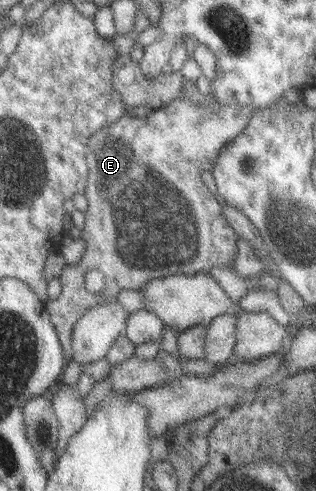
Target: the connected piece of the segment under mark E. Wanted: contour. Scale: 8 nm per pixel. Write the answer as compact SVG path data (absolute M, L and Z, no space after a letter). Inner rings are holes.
M183 80L180 90L180 95L177 95L169 104L166 104L161 109L150 109L150 112L142 117L134 117L128 114L124 114L121 118L118 118L115 122L112 122L107 126L107 132L105 127L103 130L99 130L97 134L91 134L91 138L87 140L87 154L85 154L85 162L87 166L87 178L84 184L84 192L82 193L87 201L87 210L84 213L83 228L80 230L80 239L84 242L84 251L82 257L75 264L66 264L58 276L60 282L60 294L57 295L55 300L47 300L44 303L45 310L47 311L49 320L54 326L57 333L58 341L62 347L63 360L66 365L71 358L71 331L72 326L78 321L78 318L92 306L101 302L111 302L116 300L116 296L119 291L139 291L141 290L151 279L155 277L169 277L171 275L182 274L185 276L191 276L198 272L209 272L212 268L227 268L234 270L234 256L236 253L236 236L233 229L229 226L227 219L223 216L221 206L219 202L215 200L215 196L211 194L209 189L203 185L201 181L201 172L210 170L213 166L214 160L220 152L220 148L226 143L230 143L235 136L237 136L245 125L247 124L249 115L256 110L249 104L219 104L213 100L211 96L201 95L196 89L195 84L189 81ZM159 176L165 184L171 186L171 192L165 192L165 184L159 184ZM89 270L98 270L103 274L104 282L101 290L98 293L89 293L83 287L83 276L85 272Z

